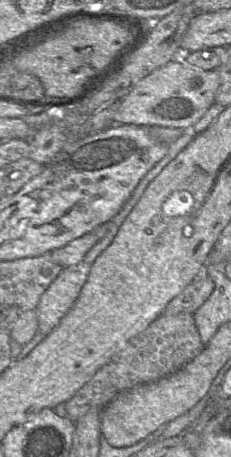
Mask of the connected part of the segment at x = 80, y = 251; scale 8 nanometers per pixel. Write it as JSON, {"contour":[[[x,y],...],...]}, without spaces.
{"contour":[[[109,221],[62,248],[51,251],[49,253],[51,260],[64,269],[80,266],[89,250],[108,233],[108,226]]]}

